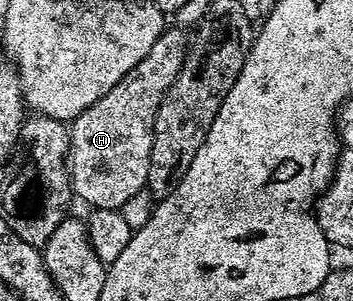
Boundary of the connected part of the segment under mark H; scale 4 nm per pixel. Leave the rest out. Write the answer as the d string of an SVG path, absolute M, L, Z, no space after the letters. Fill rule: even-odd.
M165 29L157 41L153 41L153 49L117 81L89 109L85 109L77 118L70 120L71 152L67 155L67 171L71 174L71 190L87 203L92 203L92 208L104 207L110 211L122 209L129 197L147 186L149 173L149 153L153 149L153 133L155 132L155 114L165 97L165 93L173 85L177 73L181 73L181 65L187 56L189 35L183 29Z

